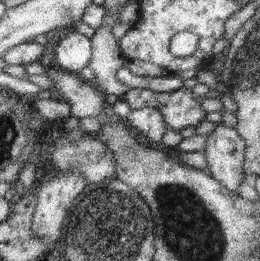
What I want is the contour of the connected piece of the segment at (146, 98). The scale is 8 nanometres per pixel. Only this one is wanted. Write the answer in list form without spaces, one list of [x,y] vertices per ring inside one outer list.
[[[186,87],[173,92],[134,88],[127,90],[124,98],[132,110],[139,110],[145,106],[156,108],[163,115],[167,127],[180,132],[188,126],[196,127],[199,121],[206,118],[207,112],[202,105],[208,94],[200,89]]]

